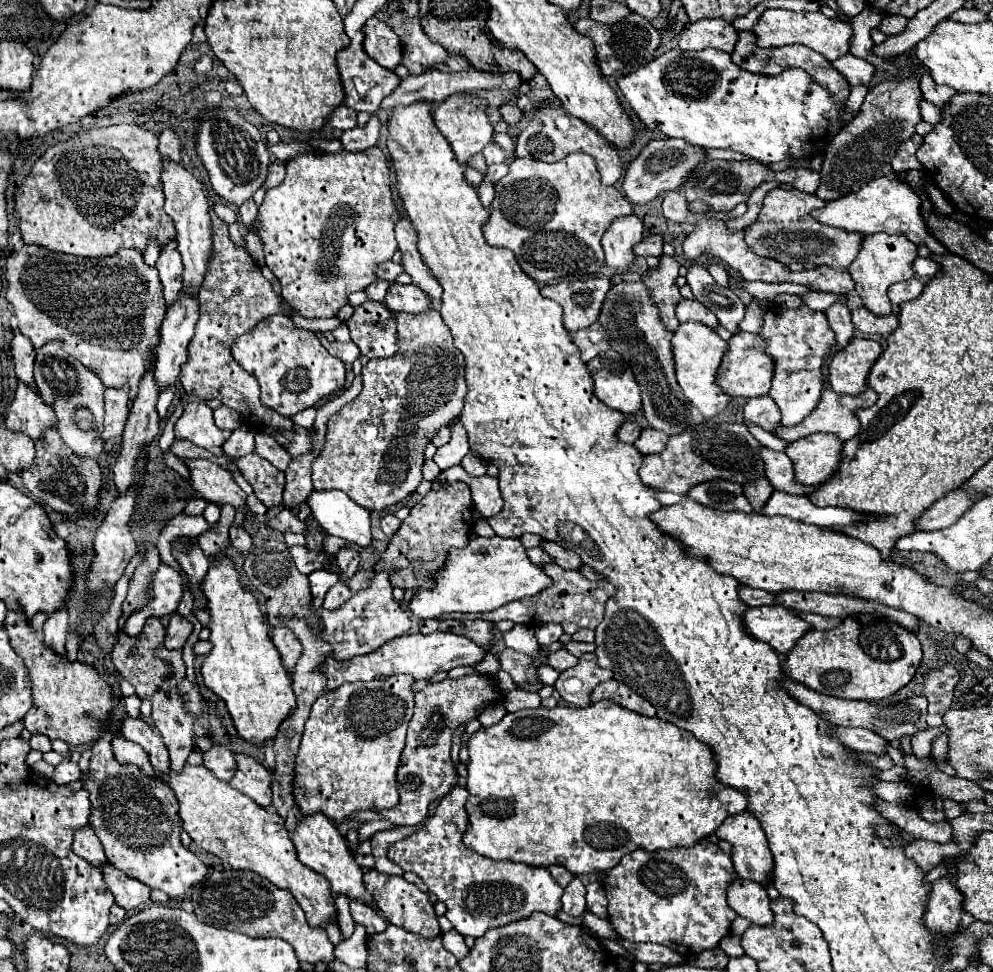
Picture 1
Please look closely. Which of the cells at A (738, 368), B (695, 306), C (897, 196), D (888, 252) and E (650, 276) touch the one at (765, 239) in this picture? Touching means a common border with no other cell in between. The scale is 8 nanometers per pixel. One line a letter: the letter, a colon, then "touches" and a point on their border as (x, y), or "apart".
A: apart
B: apart
C: touches (829, 225)
D: touches (857, 253)
E: apart

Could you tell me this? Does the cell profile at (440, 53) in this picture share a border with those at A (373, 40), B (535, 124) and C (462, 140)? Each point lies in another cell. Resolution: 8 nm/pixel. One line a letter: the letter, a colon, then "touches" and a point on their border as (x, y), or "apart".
A: touches (401, 49)
B: apart
C: apart

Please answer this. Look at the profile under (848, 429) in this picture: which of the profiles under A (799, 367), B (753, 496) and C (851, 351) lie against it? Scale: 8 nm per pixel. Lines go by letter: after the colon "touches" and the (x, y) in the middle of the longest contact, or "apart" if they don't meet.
A: touches (808, 414)
B: apart
C: touches (847, 394)

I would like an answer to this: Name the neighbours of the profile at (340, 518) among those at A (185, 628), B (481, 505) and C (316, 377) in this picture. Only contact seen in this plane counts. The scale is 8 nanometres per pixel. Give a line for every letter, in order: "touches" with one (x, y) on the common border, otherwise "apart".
A: apart
B: apart
C: apart

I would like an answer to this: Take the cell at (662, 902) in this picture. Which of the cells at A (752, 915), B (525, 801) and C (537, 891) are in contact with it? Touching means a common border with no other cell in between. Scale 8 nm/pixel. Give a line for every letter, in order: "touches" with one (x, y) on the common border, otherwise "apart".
A: touches (727, 899)
B: touches (655, 851)
C: apart

